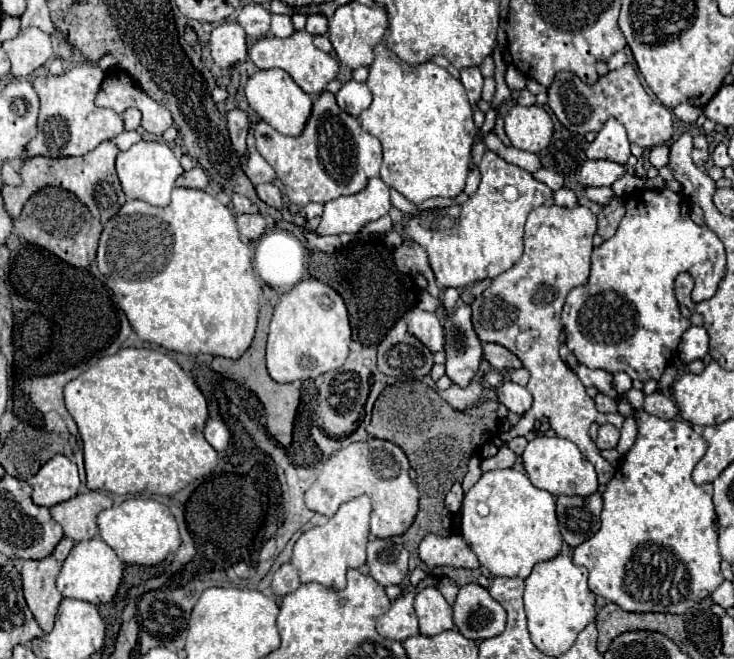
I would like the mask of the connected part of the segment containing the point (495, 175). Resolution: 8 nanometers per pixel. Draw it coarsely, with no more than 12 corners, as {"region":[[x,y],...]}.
{"region":[[485,152],[465,204],[419,212],[405,234],[441,288],[507,272],[553,190]]}

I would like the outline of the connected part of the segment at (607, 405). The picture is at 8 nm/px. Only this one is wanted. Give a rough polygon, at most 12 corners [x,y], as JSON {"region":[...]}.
{"region":[[597,394],[593,398],[599,412],[617,412],[617,402]]}

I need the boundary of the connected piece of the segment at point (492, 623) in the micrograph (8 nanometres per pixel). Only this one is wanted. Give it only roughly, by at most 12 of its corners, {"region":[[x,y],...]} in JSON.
{"region":[[477,582],[459,588],[457,630],[475,642],[505,630],[505,610]]}

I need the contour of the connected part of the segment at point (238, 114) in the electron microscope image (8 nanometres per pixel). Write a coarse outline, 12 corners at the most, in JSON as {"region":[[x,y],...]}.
{"region":[[243,110],[227,112],[231,142],[245,154],[249,116]]}

